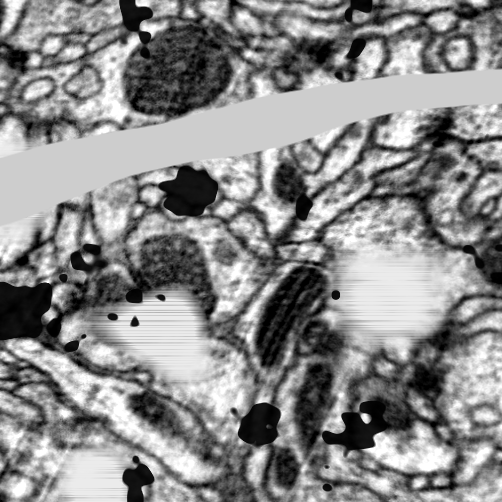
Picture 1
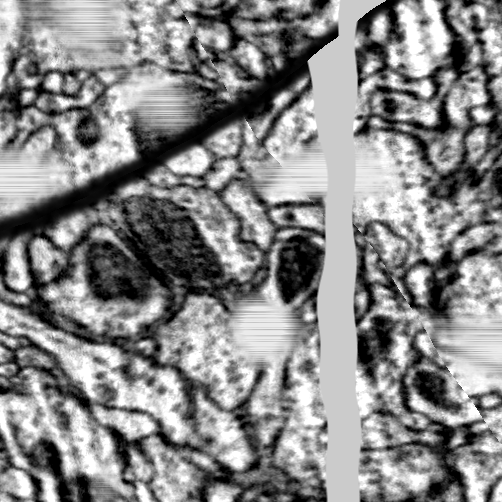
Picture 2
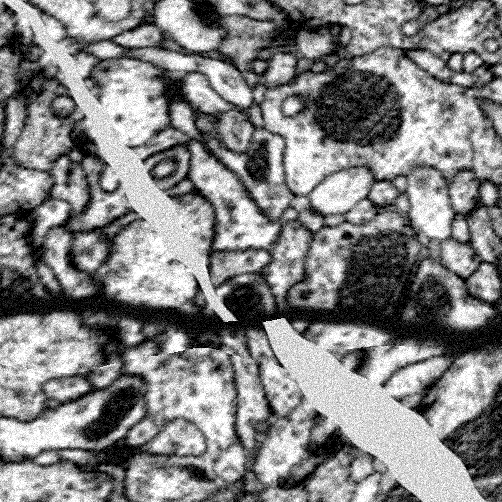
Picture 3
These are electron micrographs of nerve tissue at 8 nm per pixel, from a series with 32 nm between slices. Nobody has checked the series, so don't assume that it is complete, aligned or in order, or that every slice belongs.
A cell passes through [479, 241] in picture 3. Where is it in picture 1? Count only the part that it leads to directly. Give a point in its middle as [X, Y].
[67, 234]

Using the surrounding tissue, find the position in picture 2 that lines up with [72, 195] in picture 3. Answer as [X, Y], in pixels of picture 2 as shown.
[466, 101]

